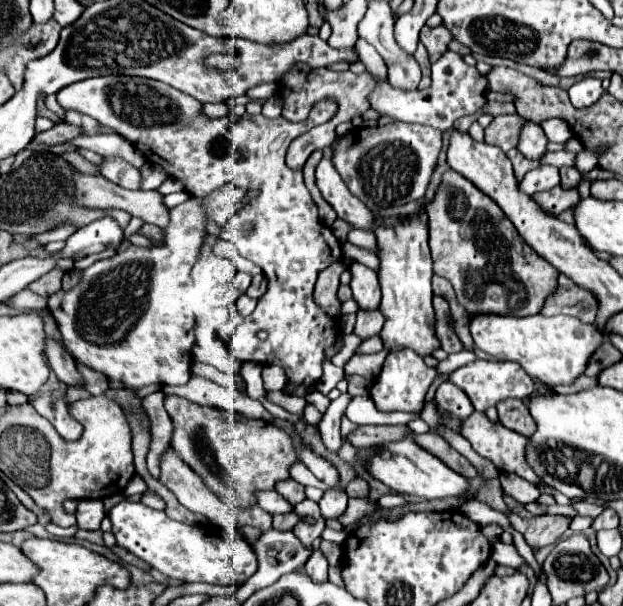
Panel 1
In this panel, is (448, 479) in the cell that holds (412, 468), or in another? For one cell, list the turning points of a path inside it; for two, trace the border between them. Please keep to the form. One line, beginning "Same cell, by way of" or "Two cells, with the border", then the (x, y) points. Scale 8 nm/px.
Same cell, by way of (411, 475)

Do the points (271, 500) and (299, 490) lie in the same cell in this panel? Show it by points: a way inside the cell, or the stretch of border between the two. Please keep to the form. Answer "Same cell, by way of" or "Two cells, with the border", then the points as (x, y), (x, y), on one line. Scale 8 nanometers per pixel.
Two cells, with the border (274, 490), (283, 495), (294, 507)

